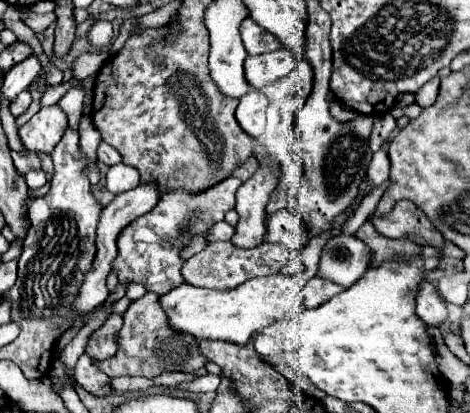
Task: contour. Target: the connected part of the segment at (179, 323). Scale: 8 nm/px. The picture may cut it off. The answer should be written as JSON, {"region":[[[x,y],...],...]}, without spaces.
{"region":[[[305,270],[295,276],[267,276],[267,278],[253,278],[241,284],[239,288],[219,292],[209,288],[197,288],[191,284],[181,284],[179,288],[171,290],[169,294],[161,296],[161,306],[169,316],[171,328],[191,334],[197,340],[227,340],[235,344],[245,344],[253,332],[283,320],[291,314],[303,286],[313,276]]]}

